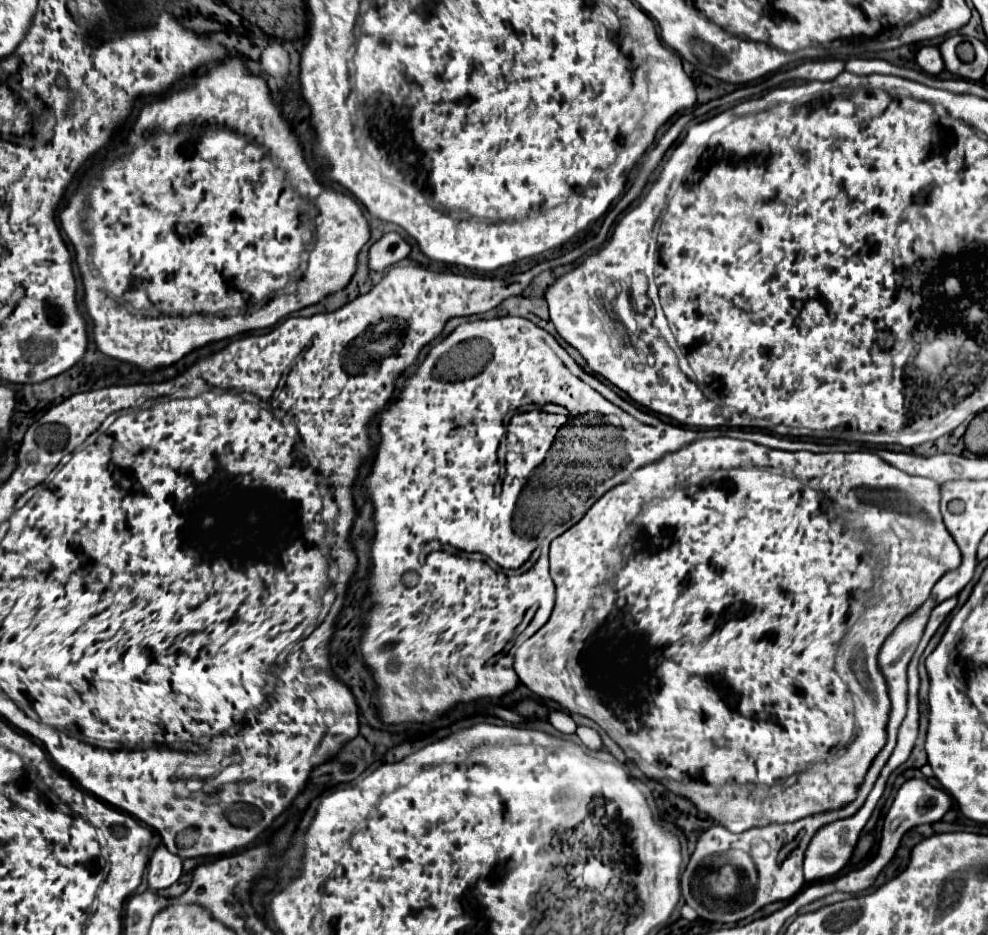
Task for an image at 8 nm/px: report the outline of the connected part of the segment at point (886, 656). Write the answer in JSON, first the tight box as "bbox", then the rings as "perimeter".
{"bbox":[858,607,928,801],"perimeter":[[[918,607],[912,615],[908,615],[908,619],[902,619],[900,625],[896,627],[896,631],[892,631],[892,635],[888,635],[888,639],[882,643],[880,647],[880,655],[878,655],[878,667],[888,683],[888,697],[892,699],[892,707],[890,707],[890,713],[888,713],[888,739],[886,739],[886,745],[880,749],[880,755],[876,755],[876,759],[872,761],[872,767],[868,769],[868,775],[864,777],[864,783],[860,785],[860,791],[858,791],[858,797],[864,801],[874,785],[874,781],[878,779],[880,775],[880,769],[884,767],[884,763],[888,761],[894,745],[896,745],[896,731],[906,715],[906,665],[922,637],[922,631],[924,631],[924,625],[926,625],[928,619],[924,619],[924,607]]]}

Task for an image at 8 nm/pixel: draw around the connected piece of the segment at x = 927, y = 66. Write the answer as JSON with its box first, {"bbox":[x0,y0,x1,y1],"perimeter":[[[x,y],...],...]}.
{"bbox":[916,47,944,75],"perimeter":[[[922,47],[916,55],[916,63],[920,65],[922,71],[926,71],[930,75],[938,75],[944,69],[944,61],[940,57],[938,47]]]}

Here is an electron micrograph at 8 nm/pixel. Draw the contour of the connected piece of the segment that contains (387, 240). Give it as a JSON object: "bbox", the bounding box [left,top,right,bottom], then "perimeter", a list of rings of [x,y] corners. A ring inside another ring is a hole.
{"bbox":[368,233,410,273],"perimeter":[[[386,233],[368,249],[368,269],[380,273],[386,267],[406,259],[408,253],[410,245],[398,233]]]}

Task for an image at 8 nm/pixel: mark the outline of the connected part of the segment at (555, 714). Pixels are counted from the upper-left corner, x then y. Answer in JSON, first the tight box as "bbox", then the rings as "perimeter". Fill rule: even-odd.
{"bbox":[548,711,576,735],"perimeter":[[[552,711],[552,713],[548,715],[548,721],[550,721],[560,733],[570,735],[570,733],[576,731],[576,723],[574,723],[572,717],[570,717],[568,713],[564,713],[564,711]]]}

